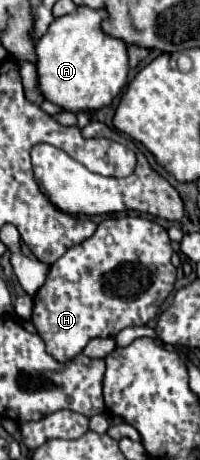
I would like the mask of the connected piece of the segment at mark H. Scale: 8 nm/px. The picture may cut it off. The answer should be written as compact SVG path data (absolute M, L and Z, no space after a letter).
M117 215L99 223L93 237L67 249L67 253L49 269L47 281L33 297L33 325L43 339L47 353L59 361L67 363L77 357L85 345L95 337L115 337L125 327L141 327L153 321L159 313L161 303L173 291L177 269L171 263L173 247L167 231L139 215Z

